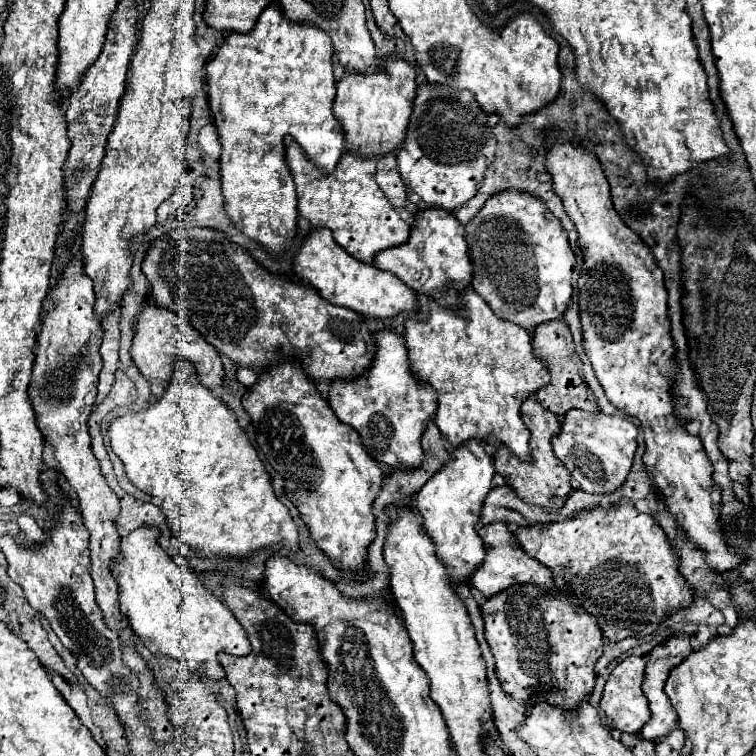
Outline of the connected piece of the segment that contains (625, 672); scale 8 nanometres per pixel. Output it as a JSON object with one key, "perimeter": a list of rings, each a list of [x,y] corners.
{"perimeter":[[[630,655],[622,663],[618,663],[616,669],[610,673],[602,699],[600,699],[600,709],[606,713],[606,723],[610,729],[618,729],[624,733],[640,733],[642,725],[650,719],[648,701],[640,689],[642,679],[644,679],[644,667],[646,667],[644,657]]]}

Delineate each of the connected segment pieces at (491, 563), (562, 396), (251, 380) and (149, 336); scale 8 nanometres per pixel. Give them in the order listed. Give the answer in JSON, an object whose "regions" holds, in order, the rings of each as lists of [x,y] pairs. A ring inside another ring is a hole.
{"regions":[[[[490,523],[490,525],[484,525],[478,535],[482,537],[484,541],[484,547],[486,547],[486,555],[484,555],[484,561],[482,565],[474,571],[472,575],[472,585],[484,595],[484,597],[492,597],[496,593],[500,593],[502,589],[508,589],[510,585],[516,585],[516,583],[534,583],[538,585],[540,589],[554,589],[554,577],[552,577],[552,571],[546,569],[546,565],[542,565],[538,559],[530,557],[516,541],[514,541],[514,535],[510,533],[508,525],[506,523]]],[[[562,319],[538,325],[534,329],[532,347],[534,347],[534,353],[542,361],[548,363],[548,371],[550,371],[550,383],[536,391],[536,399],[540,401],[542,407],[546,407],[548,411],[552,411],[556,415],[564,415],[568,409],[574,409],[574,407],[584,409],[584,411],[596,411],[598,409],[594,395],[590,393],[590,387],[582,381],[582,373],[580,373],[582,359],[576,355],[570,329]]],[[[239,368],[237,370],[237,379],[248,388],[257,381],[258,375],[250,368]]],[[[146,305],[140,311],[140,315],[136,319],[136,327],[134,327],[130,355],[132,355],[134,365],[140,369],[140,373],[146,375],[148,381],[152,381],[152,383],[166,385],[170,381],[170,373],[174,371],[174,365],[182,359],[190,359],[196,367],[200,381],[208,389],[222,385],[224,369],[222,369],[222,361],[220,361],[220,355],[214,349],[214,345],[206,343],[204,337],[192,325],[188,325],[188,321],[184,317],[178,317],[178,313],[158,307],[158,305]],[[138,357],[144,357],[146,361],[138,361]]]]}

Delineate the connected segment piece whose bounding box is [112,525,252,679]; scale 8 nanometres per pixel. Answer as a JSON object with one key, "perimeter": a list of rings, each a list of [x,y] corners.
{"perimeter":[[[142,525],[122,537],[120,553],[112,563],[112,573],[120,589],[120,611],[128,617],[134,635],[148,639],[142,643],[152,653],[176,659],[196,675],[222,679],[224,671],[218,663],[218,653],[248,655],[252,651],[248,633],[234,613],[200,583],[196,571],[172,561],[160,547],[158,537],[160,531],[150,525]]]}

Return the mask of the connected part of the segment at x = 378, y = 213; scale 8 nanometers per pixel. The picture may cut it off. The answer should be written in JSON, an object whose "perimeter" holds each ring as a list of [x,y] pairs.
{"perimeter":[[[294,137],[284,139],[286,161],[294,175],[298,193],[298,211],[312,227],[328,227],[340,247],[352,257],[372,263],[374,255],[382,249],[402,245],[408,239],[410,225],[402,221],[398,211],[390,207],[390,201],[376,183],[376,159],[364,157],[354,151],[346,151],[332,173],[322,171],[318,165],[308,161],[302,147]]]}

